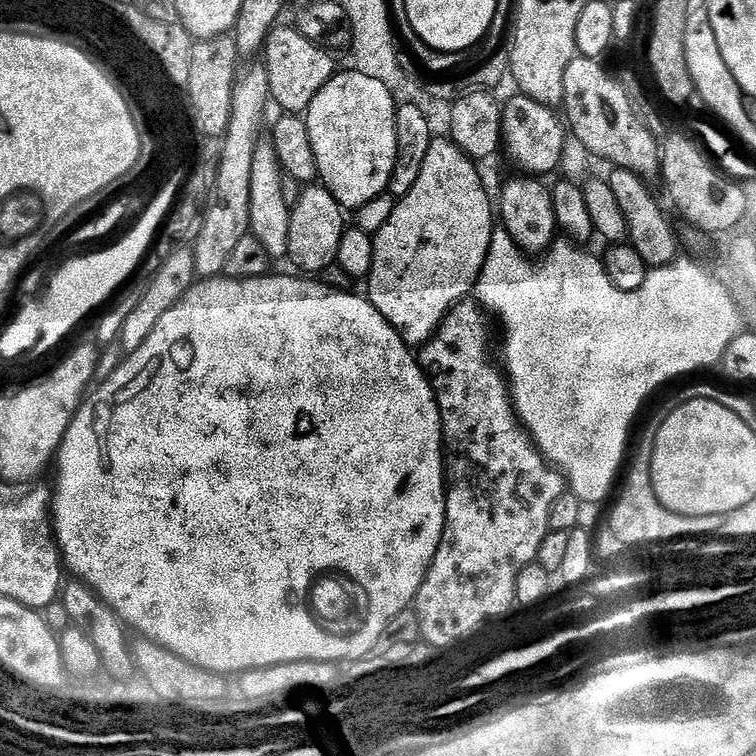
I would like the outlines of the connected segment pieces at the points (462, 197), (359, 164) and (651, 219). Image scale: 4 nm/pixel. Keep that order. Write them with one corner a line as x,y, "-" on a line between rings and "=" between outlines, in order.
451,138
433,139
430,150
426,150
426,162
422,162
422,174
418,174
418,182
414,182
414,186
410,186
410,190
405,196
396,200
396,209
394,214
390,214
386,226
382,226
382,230
378,230
372,241
374,246
374,262
370,266
370,274
366,278
368,284
368,292
366,291
366,299
368,303
373,304
378,310
378,314
382,314
382,318
386,322
390,322
395,328
396,333
404,339
404,343
409,346
423,346
427,340
440,329
440,323
448,316
449,310
456,307
465,299
464,296
473,291
476,286
476,280
480,276
482,266
486,262
486,254
490,250
490,242
494,231
494,200
488,197
488,192
484,189
484,180
480,177
480,172
476,169
477,161
469,157
455,144
=
355,70
337,71
320,93
306,113
310,146
314,146
316,159
316,175
319,183
340,203
345,210
361,208
370,198
378,198
388,192
390,174
394,174
394,162
398,150
398,134
394,130
394,118
398,101
395,96
378,82
378,78
370,78
=
613,167
607,173
606,179
610,190
614,190
614,199
618,202
623,217
626,218
626,226
628,227
627,243
631,244
634,250
638,250
642,262
646,262
649,269
654,269
666,266
677,259
682,248
681,237
678,232
676,236
671,222
668,221
667,214
664,213
663,206
656,201
655,194
648,189
651,188
649,181
643,180
641,176
630,170
617,167

